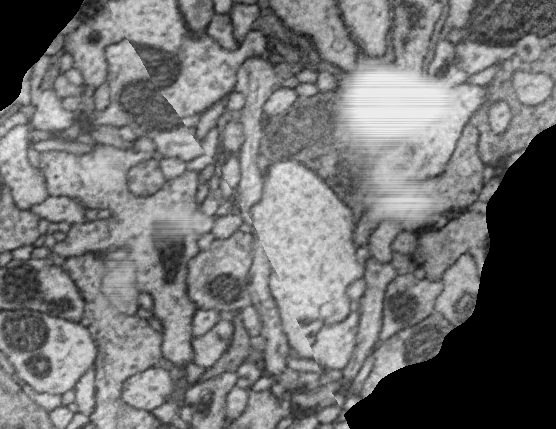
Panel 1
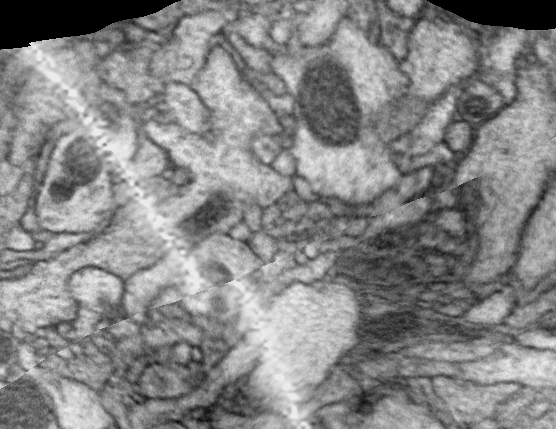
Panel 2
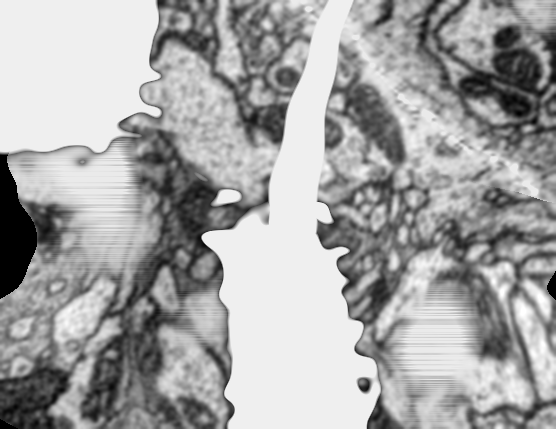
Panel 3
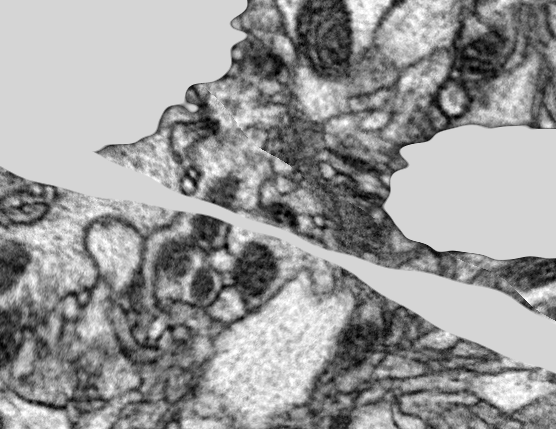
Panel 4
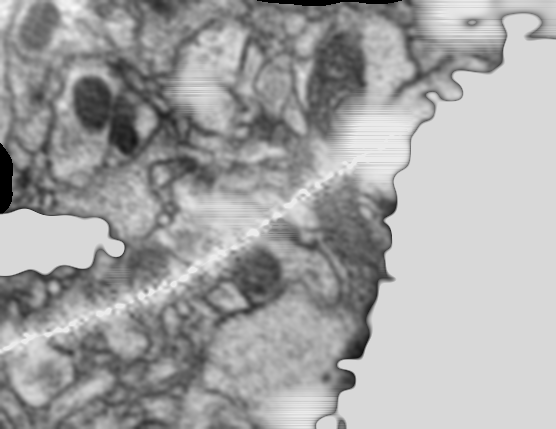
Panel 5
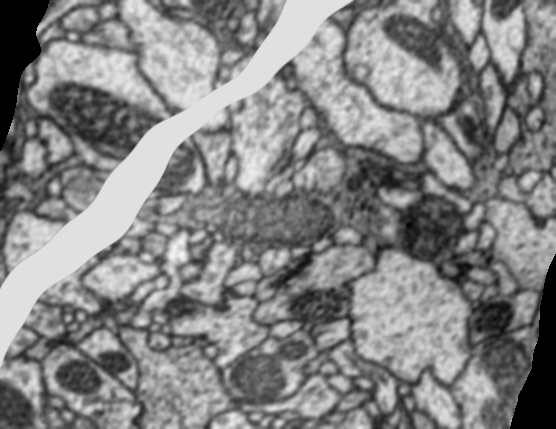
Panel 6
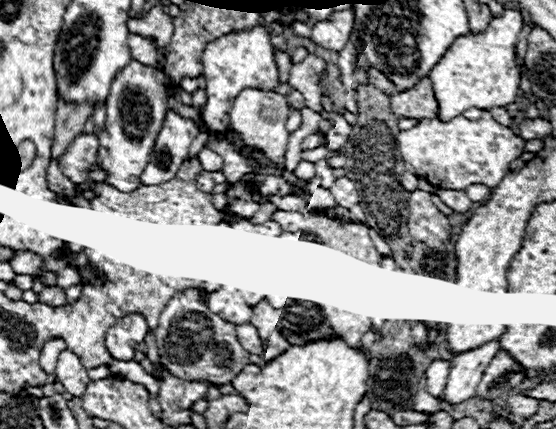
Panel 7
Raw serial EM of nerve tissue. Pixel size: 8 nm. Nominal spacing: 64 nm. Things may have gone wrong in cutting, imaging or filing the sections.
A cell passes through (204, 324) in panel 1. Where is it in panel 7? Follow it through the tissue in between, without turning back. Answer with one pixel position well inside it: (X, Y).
(248, 335)

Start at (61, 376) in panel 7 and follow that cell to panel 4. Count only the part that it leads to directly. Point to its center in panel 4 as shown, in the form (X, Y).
(53, 329)

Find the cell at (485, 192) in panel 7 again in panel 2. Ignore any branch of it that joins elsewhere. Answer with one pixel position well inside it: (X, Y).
(455, 221)

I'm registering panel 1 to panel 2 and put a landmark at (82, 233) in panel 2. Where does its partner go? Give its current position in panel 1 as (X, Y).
(88, 367)

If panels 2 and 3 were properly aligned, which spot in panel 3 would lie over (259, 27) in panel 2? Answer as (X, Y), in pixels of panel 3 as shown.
(546, 272)

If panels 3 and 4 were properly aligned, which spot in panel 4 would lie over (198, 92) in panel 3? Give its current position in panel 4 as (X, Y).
(246, 353)

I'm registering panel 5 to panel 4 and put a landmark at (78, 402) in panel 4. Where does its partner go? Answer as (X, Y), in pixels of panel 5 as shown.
(87, 350)

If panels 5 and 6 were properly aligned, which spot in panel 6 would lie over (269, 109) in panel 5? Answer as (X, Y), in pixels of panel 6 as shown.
(136, 231)

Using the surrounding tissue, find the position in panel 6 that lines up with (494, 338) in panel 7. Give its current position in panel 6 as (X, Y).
(423, 130)

